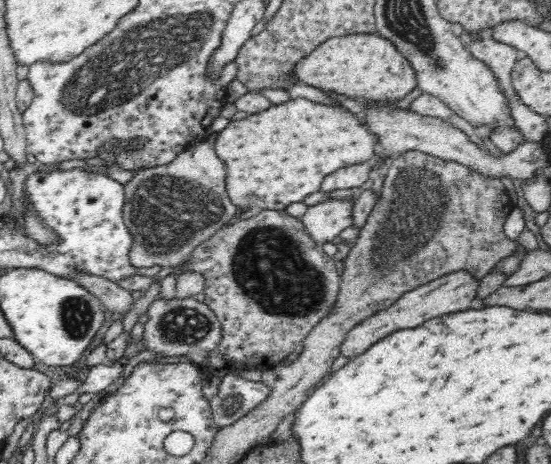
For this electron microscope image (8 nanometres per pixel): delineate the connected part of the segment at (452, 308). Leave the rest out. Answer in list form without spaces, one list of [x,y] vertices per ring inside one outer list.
[[[466,270],[455,271],[441,278],[436,278],[415,290],[409,291],[401,300],[395,302],[389,308],[379,311],[361,325],[355,326],[353,330],[347,334],[347,338],[341,345],[341,354],[346,357],[355,357],[355,354],[361,354],[368,348],[371,348],[376,342],[382,338],[388,337],[389,334],[396,330],[413,329],[432,318],[443,317],[443,314],[453,314],[469,310],[471,302],[477,297],[477,288],[480,279],[473,276]]]

